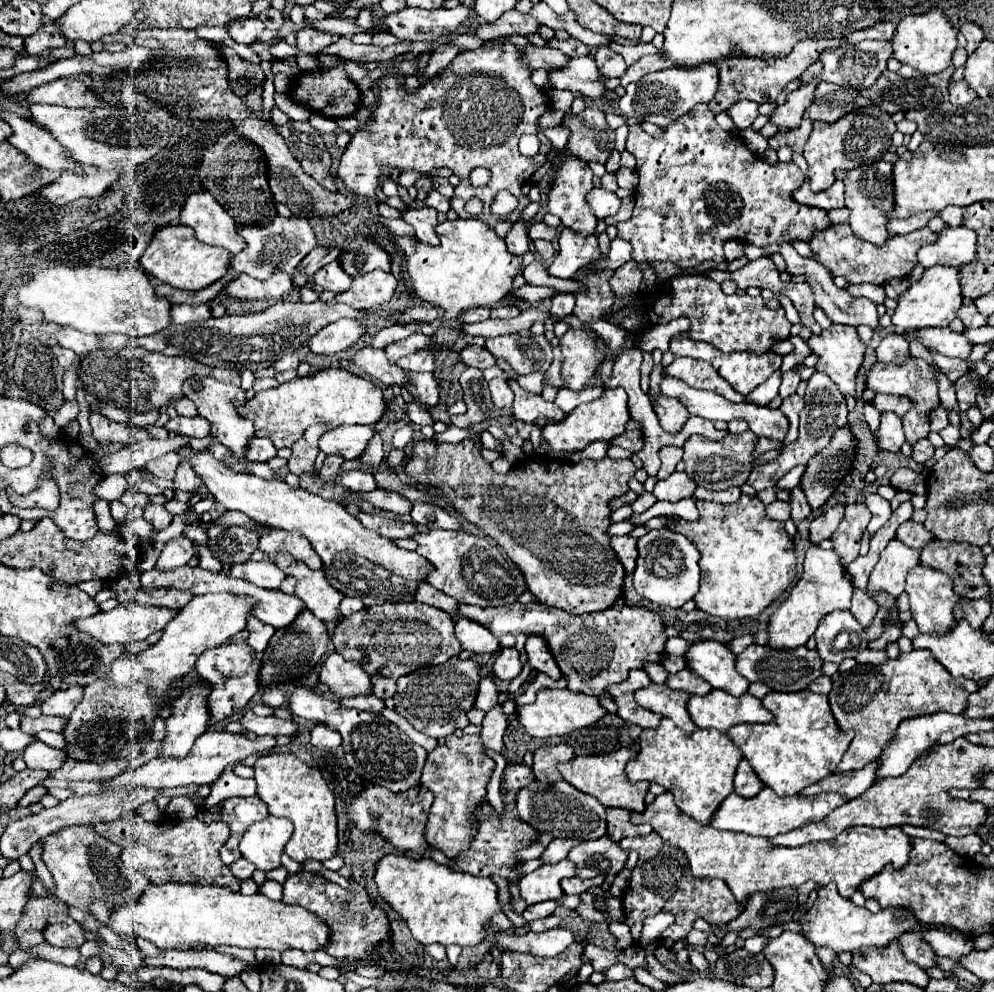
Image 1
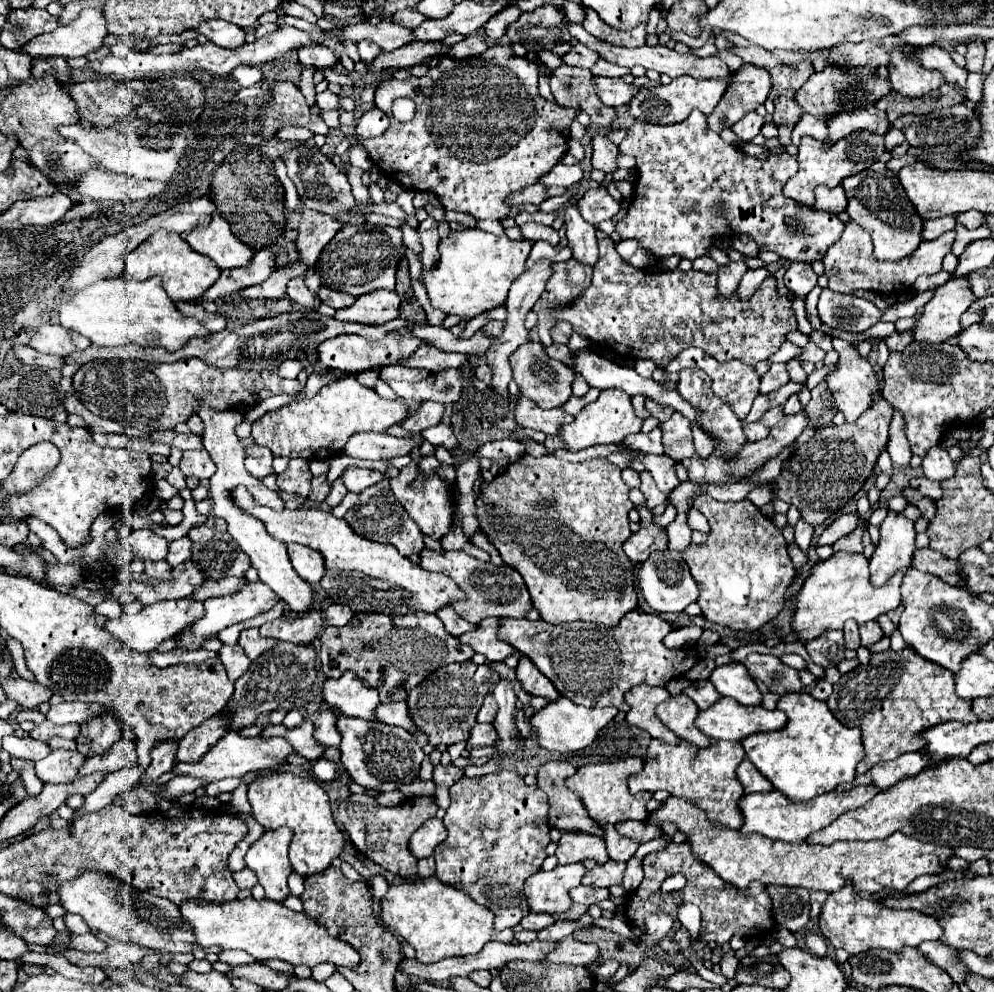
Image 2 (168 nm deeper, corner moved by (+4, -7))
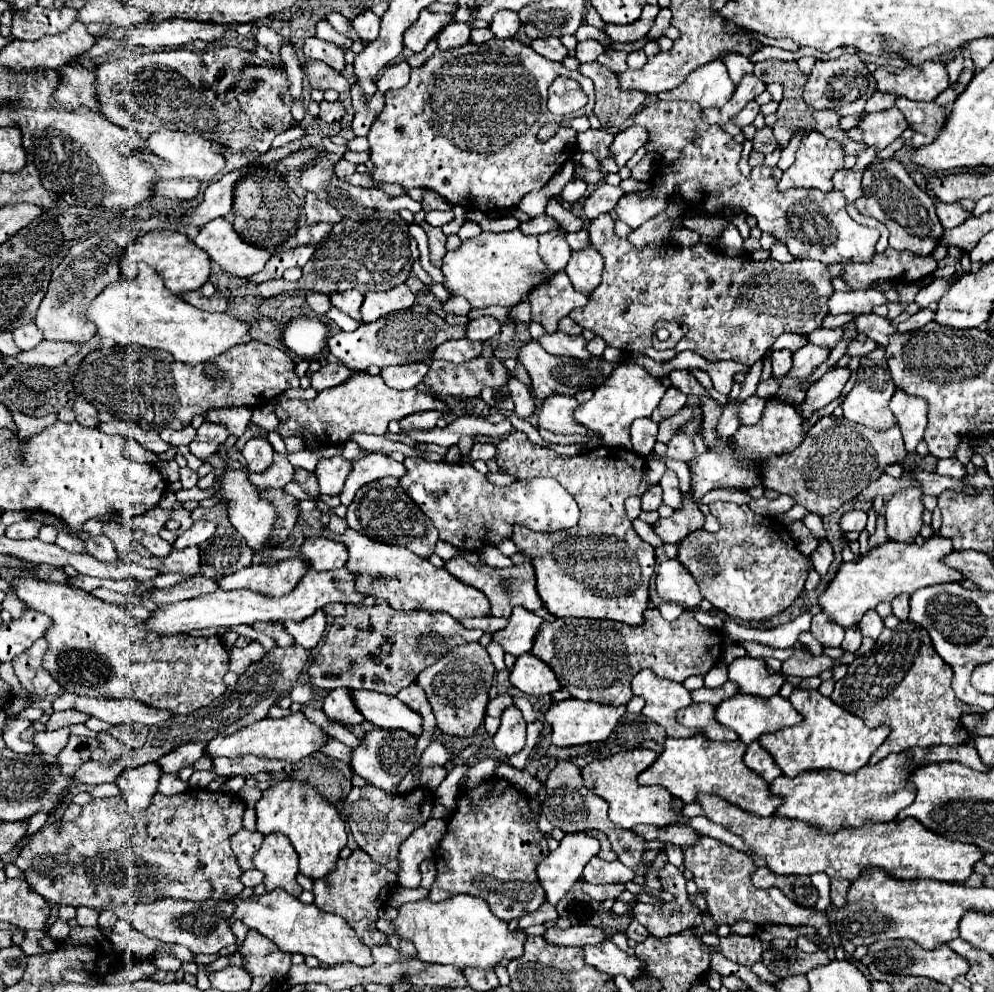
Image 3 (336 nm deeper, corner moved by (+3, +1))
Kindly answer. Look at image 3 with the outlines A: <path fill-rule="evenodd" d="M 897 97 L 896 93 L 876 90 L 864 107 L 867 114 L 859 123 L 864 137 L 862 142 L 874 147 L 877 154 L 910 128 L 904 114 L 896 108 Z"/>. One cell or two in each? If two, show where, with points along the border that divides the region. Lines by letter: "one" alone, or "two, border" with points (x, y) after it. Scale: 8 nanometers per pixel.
A: two, border (895, 106), (881, 110), (867, 113)

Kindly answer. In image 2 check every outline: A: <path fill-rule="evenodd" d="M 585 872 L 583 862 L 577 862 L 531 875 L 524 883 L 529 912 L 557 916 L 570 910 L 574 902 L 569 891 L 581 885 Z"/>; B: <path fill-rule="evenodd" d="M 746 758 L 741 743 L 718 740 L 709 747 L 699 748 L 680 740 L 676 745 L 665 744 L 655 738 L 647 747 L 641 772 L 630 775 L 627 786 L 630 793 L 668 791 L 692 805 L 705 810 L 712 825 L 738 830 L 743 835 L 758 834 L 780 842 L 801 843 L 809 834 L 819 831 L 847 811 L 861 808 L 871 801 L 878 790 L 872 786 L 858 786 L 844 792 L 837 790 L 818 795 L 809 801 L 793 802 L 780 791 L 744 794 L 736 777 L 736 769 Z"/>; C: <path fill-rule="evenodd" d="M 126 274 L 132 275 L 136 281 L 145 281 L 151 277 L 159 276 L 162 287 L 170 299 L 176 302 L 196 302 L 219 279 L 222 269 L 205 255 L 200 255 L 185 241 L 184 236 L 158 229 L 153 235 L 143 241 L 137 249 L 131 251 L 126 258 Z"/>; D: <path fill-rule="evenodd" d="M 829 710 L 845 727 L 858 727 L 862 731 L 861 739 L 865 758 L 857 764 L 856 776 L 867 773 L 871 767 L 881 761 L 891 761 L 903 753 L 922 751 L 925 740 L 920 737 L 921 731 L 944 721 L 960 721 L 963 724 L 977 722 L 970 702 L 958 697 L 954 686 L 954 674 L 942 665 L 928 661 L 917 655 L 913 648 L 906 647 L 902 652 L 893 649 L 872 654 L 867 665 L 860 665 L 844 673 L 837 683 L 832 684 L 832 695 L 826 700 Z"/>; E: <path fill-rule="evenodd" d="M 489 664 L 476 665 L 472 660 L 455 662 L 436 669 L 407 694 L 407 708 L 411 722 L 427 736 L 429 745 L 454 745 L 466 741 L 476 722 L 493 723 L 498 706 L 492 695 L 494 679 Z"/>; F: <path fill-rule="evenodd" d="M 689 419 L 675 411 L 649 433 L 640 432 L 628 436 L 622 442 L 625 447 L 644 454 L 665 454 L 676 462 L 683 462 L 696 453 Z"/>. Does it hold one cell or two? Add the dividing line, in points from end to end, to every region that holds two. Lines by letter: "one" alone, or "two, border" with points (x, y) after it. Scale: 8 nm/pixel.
A: one
B: two, border (744, 794), (737, 801), (737, 807), (742, 817), (742, 823), (738, 829)
C: one
D: one
E: two, border (490, 691), (484, 697), (481, 706), (476, 712), (476, 721)
F: two, border (659, 426), (661, 440), (664, 453)

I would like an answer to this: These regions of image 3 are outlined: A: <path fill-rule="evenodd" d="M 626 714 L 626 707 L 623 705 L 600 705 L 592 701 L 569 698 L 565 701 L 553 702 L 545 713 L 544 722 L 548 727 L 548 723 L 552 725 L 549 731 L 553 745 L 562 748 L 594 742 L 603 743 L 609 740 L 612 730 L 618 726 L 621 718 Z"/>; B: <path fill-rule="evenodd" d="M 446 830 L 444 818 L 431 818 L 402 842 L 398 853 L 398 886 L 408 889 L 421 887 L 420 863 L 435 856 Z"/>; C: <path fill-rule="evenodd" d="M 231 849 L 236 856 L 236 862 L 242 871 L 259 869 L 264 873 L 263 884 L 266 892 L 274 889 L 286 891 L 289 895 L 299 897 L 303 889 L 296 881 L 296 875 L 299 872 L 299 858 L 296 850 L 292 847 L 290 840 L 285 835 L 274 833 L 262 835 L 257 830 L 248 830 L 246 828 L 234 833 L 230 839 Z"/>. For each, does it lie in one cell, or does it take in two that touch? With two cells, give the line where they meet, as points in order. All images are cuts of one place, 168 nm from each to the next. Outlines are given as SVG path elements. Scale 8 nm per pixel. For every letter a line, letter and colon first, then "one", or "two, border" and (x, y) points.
A: one
B: one
C: two, border (265, 836), (252, 857), (255, 868)

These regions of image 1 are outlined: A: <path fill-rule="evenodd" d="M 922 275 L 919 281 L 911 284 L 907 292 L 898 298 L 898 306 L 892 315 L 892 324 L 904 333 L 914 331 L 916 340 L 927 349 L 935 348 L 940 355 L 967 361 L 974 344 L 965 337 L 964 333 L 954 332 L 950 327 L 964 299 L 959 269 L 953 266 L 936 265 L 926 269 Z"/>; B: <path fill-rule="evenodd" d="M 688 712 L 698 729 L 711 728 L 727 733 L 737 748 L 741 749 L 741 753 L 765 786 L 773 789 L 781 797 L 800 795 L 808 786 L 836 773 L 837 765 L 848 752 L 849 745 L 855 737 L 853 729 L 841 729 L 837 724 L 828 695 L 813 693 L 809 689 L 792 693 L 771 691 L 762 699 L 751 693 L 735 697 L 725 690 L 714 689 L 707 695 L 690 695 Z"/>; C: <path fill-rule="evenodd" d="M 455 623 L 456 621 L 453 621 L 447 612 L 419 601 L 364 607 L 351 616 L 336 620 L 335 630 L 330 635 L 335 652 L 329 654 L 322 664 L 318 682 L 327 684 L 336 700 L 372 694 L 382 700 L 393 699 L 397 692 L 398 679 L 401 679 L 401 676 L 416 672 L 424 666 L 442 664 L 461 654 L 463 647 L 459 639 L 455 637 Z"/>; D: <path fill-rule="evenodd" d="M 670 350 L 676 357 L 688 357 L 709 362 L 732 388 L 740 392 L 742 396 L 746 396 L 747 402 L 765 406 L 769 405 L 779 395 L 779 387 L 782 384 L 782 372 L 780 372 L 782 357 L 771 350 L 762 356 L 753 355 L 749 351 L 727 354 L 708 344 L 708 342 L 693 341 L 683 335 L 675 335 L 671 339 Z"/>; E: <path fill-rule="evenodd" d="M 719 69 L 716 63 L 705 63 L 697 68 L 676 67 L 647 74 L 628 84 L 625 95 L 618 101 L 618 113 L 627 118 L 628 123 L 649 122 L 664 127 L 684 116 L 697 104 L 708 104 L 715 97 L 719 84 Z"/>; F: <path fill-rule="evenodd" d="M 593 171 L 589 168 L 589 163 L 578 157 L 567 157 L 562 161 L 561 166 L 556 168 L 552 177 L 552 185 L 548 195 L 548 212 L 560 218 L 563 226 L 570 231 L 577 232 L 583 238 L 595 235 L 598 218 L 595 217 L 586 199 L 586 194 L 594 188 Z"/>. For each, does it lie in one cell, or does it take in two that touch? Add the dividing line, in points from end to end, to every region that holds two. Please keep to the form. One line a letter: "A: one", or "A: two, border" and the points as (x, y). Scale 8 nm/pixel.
A: two, border (949, 327), (922, 327), (914, 331)
B: two, border (762, 699), (762, 704), (772, 714), (772, 721), (743, 722), (733, 725), (726, 732)
C: two, border (335, 652), (347, 660), (355, 660), (371, 677), (372, 693)
D: two, border (779, 370), (777, 369), (746, 397)
E: one
F: one

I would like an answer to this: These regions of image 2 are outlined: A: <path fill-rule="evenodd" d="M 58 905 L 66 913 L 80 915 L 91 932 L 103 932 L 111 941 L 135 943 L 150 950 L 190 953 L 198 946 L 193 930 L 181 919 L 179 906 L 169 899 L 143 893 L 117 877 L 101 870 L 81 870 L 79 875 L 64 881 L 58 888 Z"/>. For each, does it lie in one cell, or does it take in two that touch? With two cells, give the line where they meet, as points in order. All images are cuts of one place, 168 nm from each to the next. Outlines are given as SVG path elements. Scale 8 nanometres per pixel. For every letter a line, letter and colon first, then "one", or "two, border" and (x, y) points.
A: one

